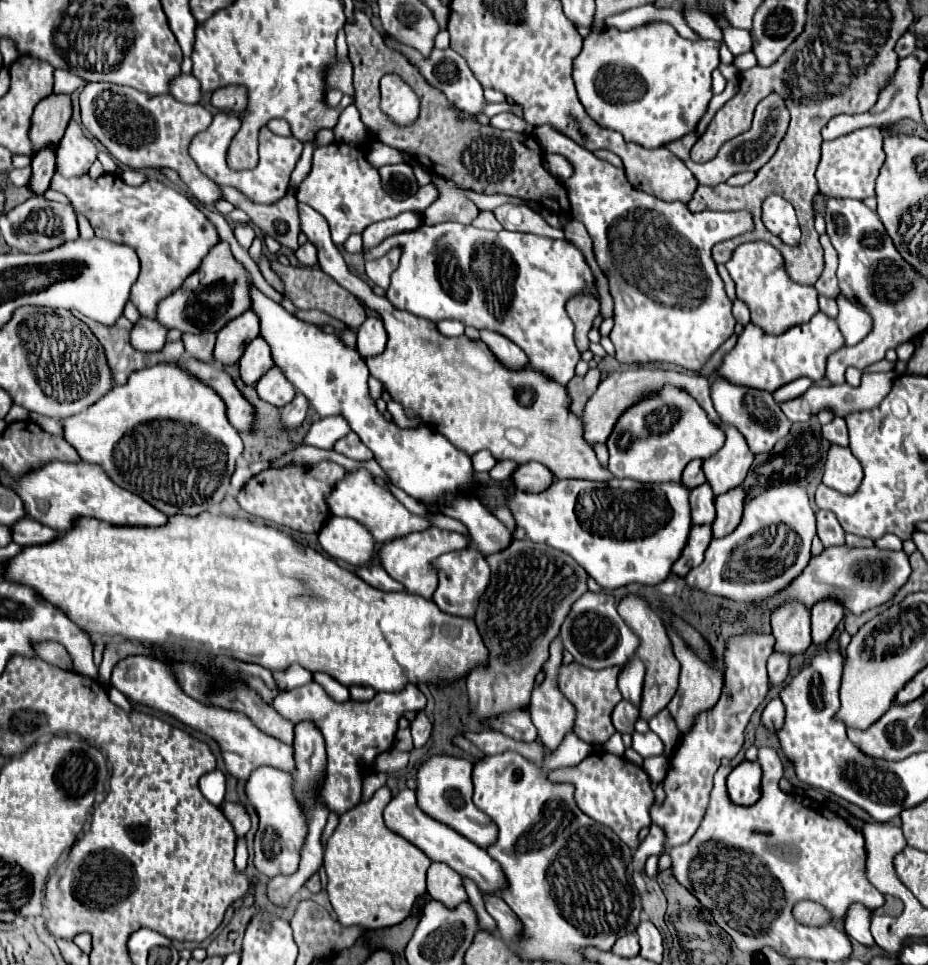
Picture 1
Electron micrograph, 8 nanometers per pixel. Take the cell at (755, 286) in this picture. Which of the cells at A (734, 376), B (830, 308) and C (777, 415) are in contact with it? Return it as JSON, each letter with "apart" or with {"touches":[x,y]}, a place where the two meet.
{"A":{"touches":[785,330]},"B":{"touches":[817,304]},"C":"apart"}

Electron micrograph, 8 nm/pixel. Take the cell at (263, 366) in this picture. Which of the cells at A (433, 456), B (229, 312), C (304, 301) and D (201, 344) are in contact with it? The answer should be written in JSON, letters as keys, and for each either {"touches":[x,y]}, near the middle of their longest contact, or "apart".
{"A":{"touches":[269,349]},"B":"apart","C":"apart","D":"apart"}

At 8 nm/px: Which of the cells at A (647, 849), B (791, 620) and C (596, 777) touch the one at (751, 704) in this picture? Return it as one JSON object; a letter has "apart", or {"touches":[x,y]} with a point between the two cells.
{"A":{"touches":[662,832]},"B":{"touches":[774,641]},"C":{"touches":[649,814]}}

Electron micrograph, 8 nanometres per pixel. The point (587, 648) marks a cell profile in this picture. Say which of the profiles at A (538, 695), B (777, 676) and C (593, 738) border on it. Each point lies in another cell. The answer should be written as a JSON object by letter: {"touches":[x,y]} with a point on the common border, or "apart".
{"A":{"touches":[561,641]},"B":"apart","C":{"touches":[593,668]}}

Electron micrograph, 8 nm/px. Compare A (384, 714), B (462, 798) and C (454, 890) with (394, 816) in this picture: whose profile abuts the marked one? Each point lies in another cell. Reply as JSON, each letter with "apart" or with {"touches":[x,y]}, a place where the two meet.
{"A":"apart","B":{"touches":[445,824]},"C":{"touches":[448,866]}}

